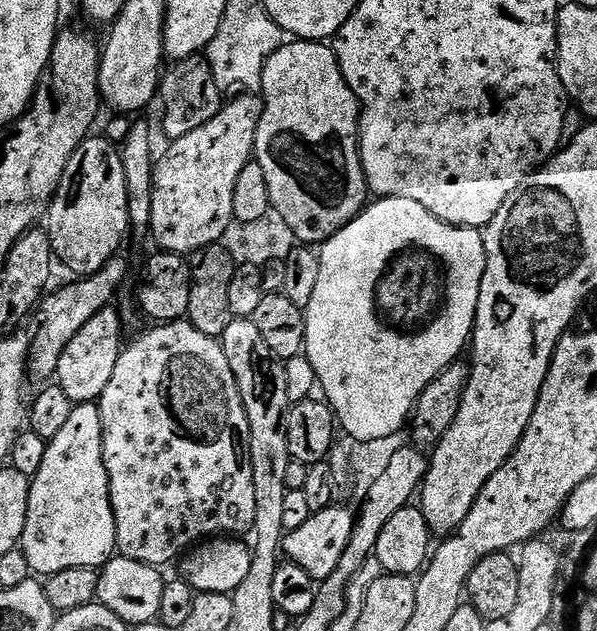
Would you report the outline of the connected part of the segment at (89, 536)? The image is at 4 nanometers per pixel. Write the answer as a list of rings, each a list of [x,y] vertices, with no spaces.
[[[95,403],[73,407],[62,430],[47,441],[45,458],[31,482],[26,530],[18,548],[24,552],[29,569],[37,577],[47,578],[73,566],[99,570],[117,555],[114,510],[104,465],[102,422]]]

